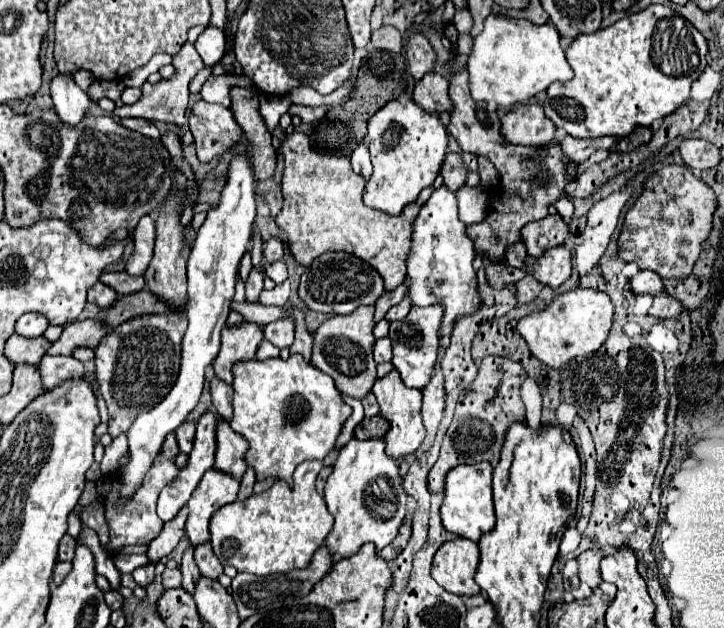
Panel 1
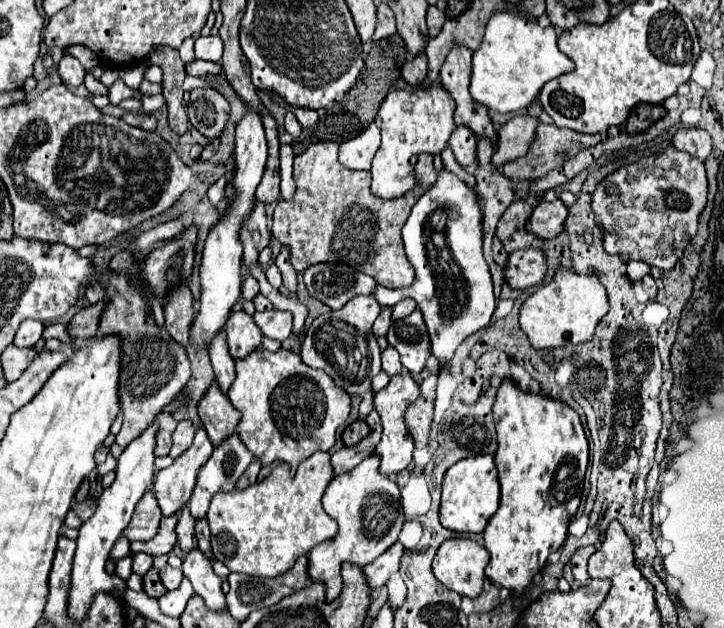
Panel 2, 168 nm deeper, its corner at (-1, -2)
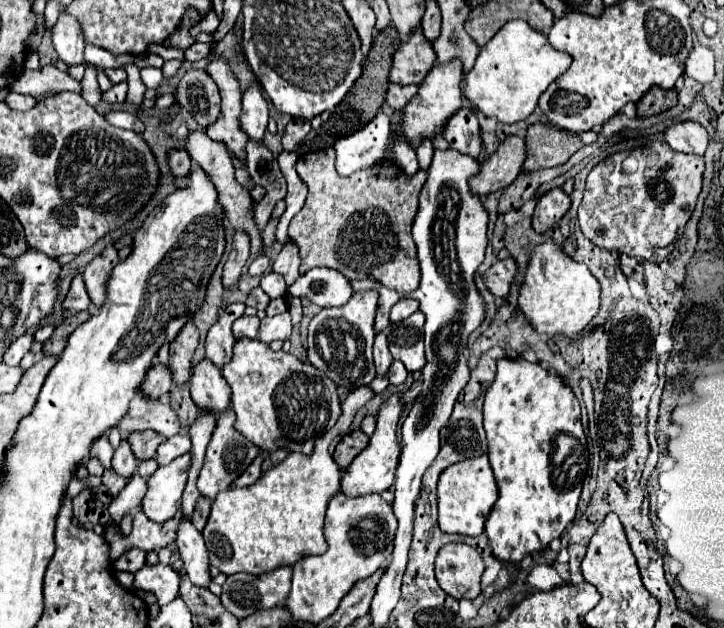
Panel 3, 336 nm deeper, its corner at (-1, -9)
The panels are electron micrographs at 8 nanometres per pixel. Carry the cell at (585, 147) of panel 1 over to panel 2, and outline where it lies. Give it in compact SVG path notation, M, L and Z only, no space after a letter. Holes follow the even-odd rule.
M540 123L538 127L538 133L536 133L536 141L532 143L530 151L520 157L520 159L514 159L514 161L508 161L502 165L502 175L516 181L516 179L526 179L526 181L536 181L540 177L546 177L552 169L558 169L562 167L566 161L574 159L580 151L588 149L588 147L594 147L598 145L602 139L600 135L584 135L584 133L576 133L572 129L560 129L556 125L544 125Z

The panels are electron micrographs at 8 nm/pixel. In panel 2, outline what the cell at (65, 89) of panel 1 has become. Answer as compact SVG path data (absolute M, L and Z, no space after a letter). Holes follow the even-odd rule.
M64 55L60 59L60 65L58 65L58 73L60 73L60 79L66 87L70 89L78 89L84 85L84 75L86 75L86 69L80 65L78 59L74 57L68 57Z

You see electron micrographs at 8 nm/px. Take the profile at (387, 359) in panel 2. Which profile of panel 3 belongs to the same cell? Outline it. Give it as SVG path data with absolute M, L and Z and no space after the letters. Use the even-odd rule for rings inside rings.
M394 360L394 364L390 366L390 372L388 372L390 384L402 384L406 380L406 376L408 376L408 372L406 372L404 364L398 362L398 360Z

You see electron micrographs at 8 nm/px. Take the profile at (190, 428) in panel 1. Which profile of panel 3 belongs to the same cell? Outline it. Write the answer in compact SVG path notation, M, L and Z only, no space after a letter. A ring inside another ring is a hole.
M180 432L172 438L168 438L164 444L158 446L156 450L156 462L158 466L166 466L170 464L174 458L182 456L182 454L188 454L190 452L190 438L188 438L188 432Z

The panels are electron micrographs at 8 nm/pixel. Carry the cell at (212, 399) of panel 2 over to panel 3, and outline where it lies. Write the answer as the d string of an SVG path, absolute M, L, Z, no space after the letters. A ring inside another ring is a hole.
M200 360L194 366L194 374L190 378L192 400L198 408L208 408L216 414L230 408L230 390L222 376L222 372L208 360Z

